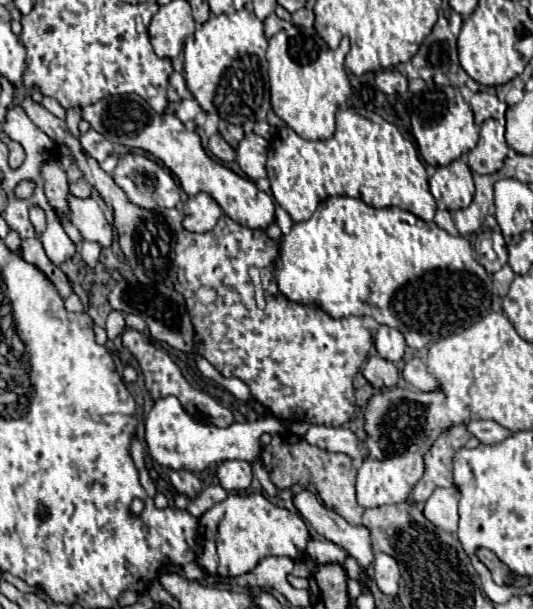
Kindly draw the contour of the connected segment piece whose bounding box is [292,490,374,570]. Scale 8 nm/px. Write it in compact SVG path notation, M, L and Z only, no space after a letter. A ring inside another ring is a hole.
M300 490L292 500L294 500L294 506L298 508L298 512L302 514L302 518L306 522L310 522L310 526L314 528L316 534L342 546L352 558L358 560L362 570L368 568L368 564L374 560L368 528L348 524L334 510L326 508L320 502L320 498L316 494L312 494L310 490Z

